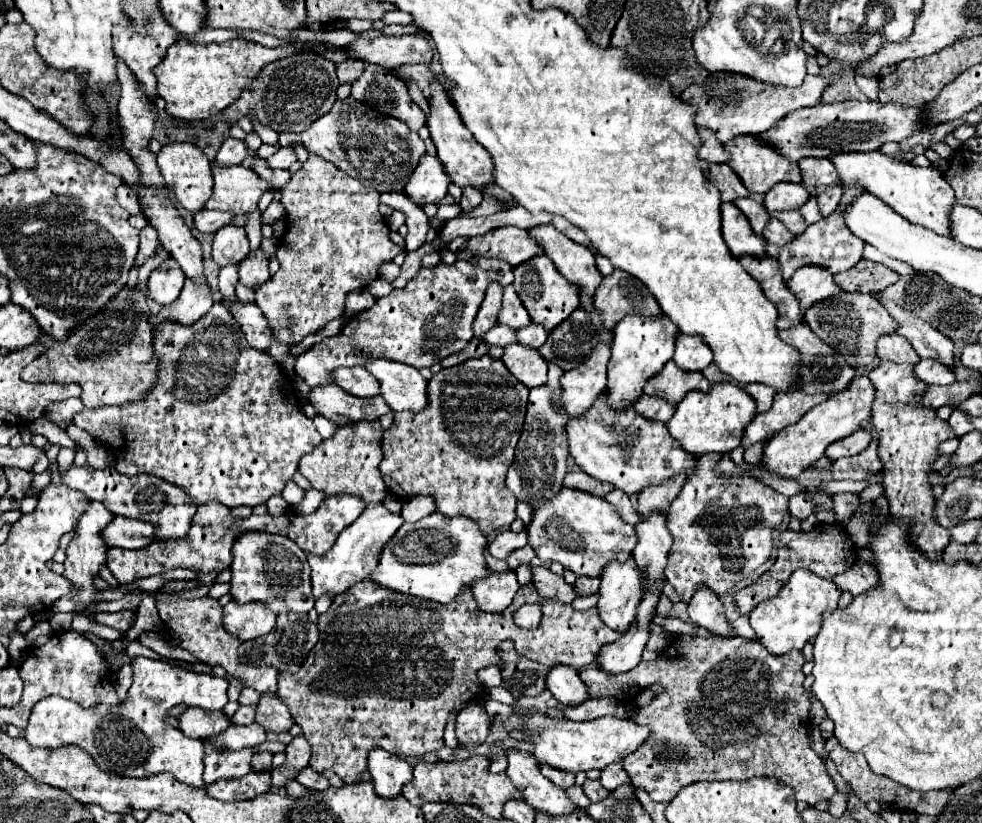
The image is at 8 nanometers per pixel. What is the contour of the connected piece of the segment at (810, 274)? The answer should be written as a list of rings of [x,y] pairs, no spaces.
[[[802,266],[788,280],[788,286],[800,300],[802,312],[806,310],[806,306],[842,292],[842,288],[834,282],[834,274],[824,266]]]

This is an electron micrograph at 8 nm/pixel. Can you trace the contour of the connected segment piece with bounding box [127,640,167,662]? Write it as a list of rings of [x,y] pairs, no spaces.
[[[132,640],[130,642],[129,649],[127,649],[127,652],[130,653],[129,658],[131,661],[133,661],[139,656],[142,656],[150,659],[162,660],[164,662],[167,662],[166,657],[160,656],[159,654],[153,652],[151,649],[144,647],[137,640]]]

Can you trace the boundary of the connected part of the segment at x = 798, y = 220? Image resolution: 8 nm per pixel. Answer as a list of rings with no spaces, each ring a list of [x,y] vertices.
[[[800,208],[784,210],[784,212],[780,212],[780,214],[774,214],[774,218],[780,218],[780,220],[786,224],[786,228],[788,228],[790,232],[794,232],[794,234],[802,234],[802,232],[808,228],[806,220],[804,220],[802,214],[800,214]]]

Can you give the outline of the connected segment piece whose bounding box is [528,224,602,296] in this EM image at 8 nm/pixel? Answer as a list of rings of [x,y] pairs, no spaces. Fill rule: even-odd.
[[[540,224],[528,230],[536,244],[544,250],[544,254],[556,264],[558,272],[572,280],[578,288],[584,288],[590,296],[600,284],[602,274],[596,268],[594,254],[588,246],[580,246],[558,232],[552,224]]]

